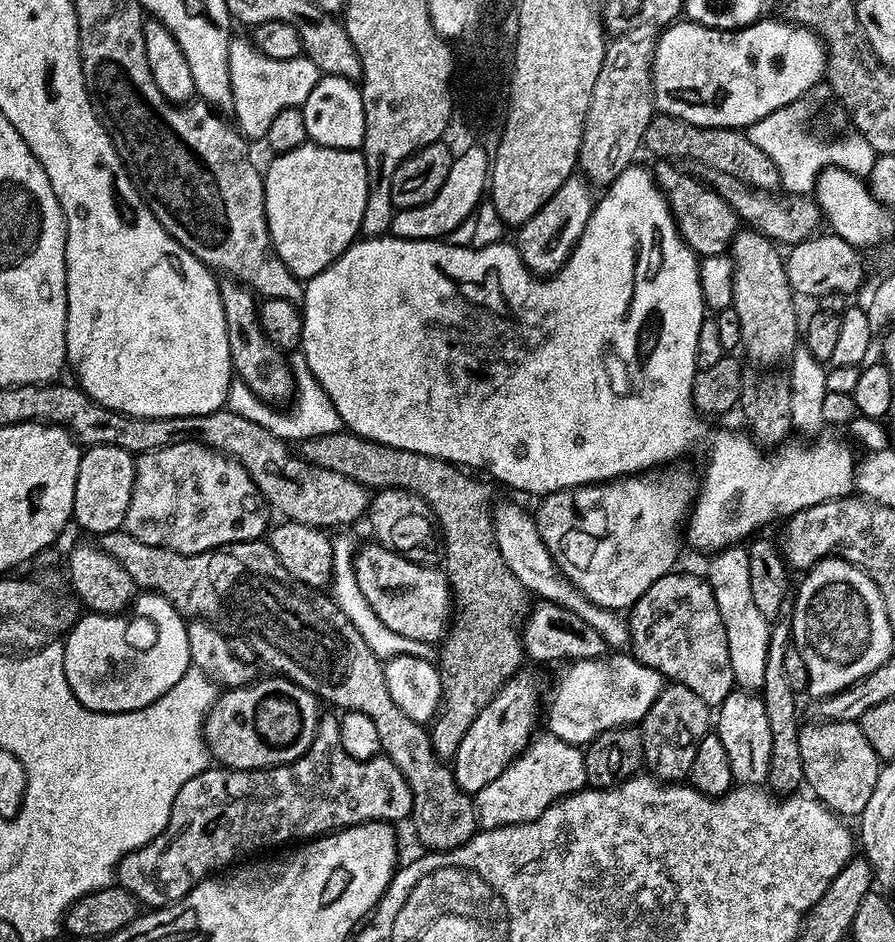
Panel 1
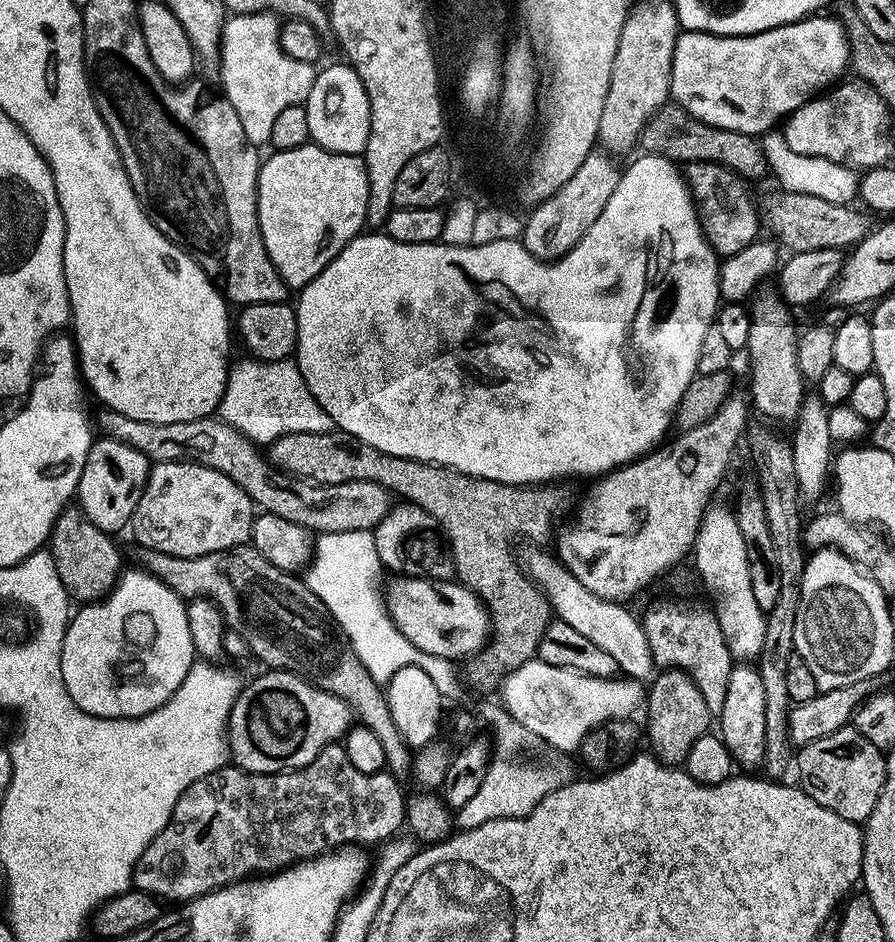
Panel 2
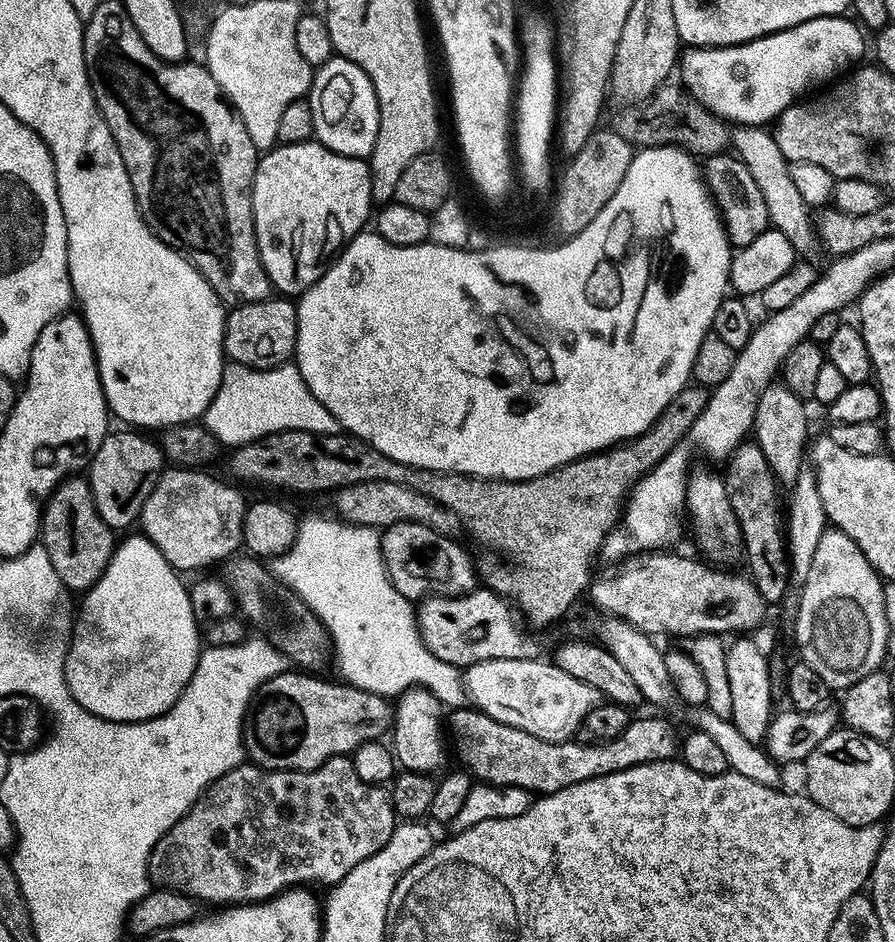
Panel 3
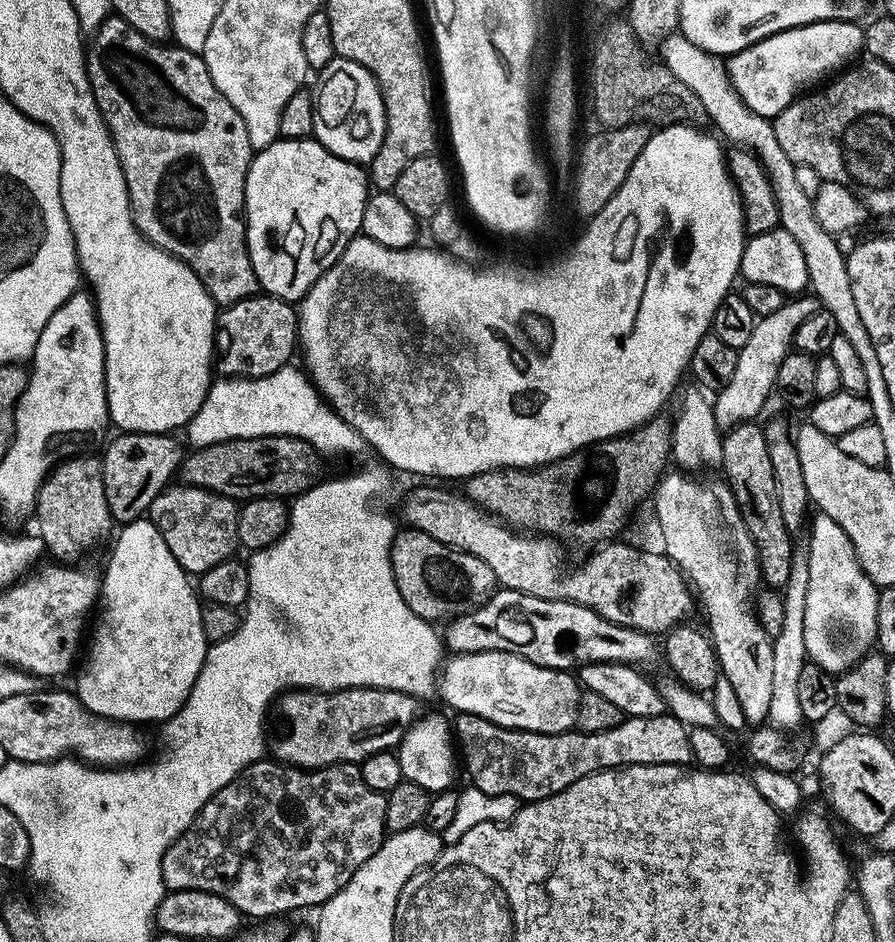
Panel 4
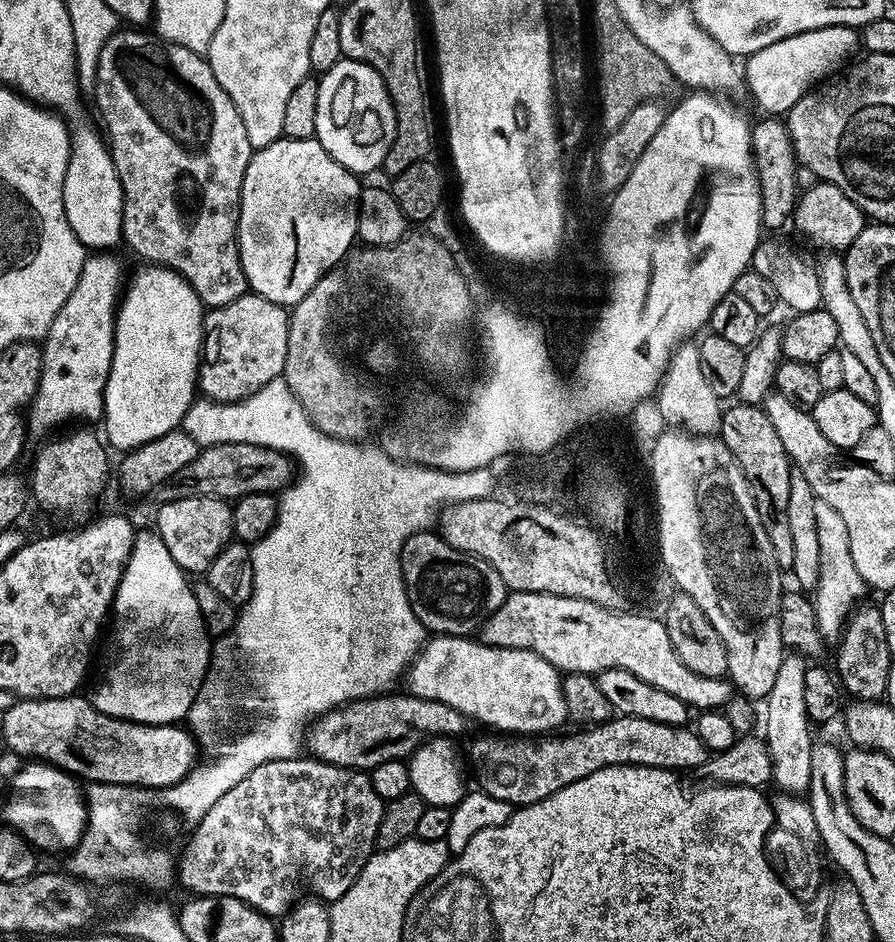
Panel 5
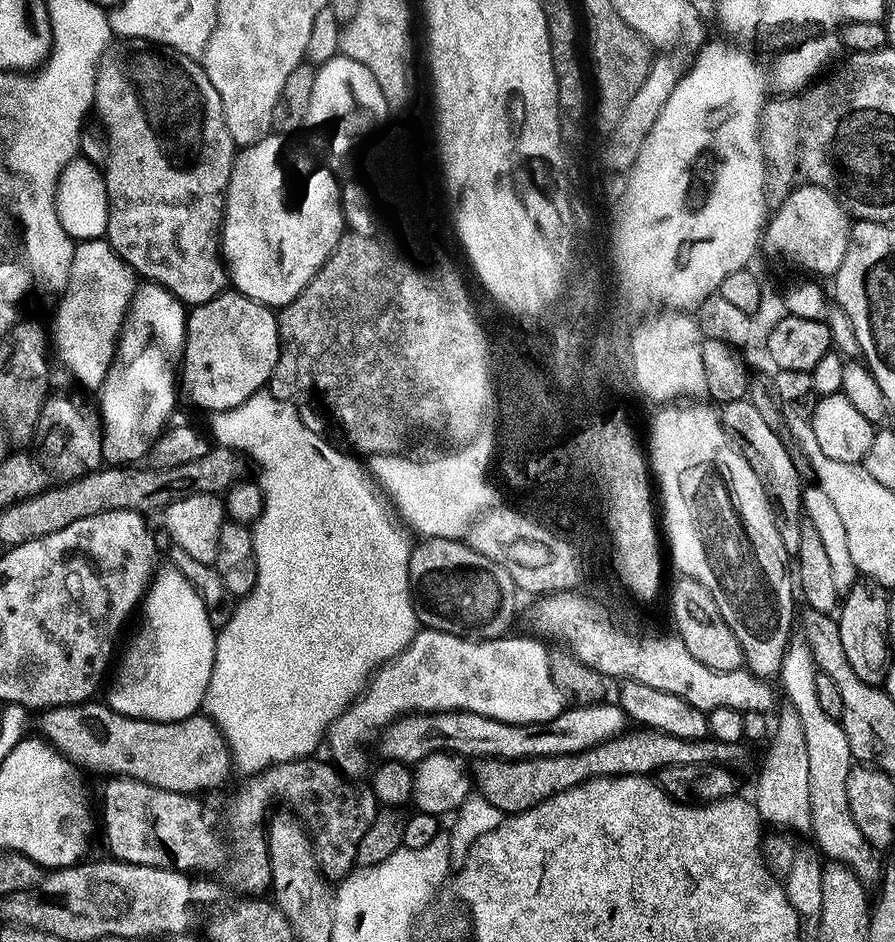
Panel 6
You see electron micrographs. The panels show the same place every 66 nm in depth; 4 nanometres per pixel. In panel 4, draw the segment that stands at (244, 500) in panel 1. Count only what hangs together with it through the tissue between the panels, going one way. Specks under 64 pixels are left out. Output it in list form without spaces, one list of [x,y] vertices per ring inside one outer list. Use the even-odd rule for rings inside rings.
[[[173,483],[159,492],[148,507],[147,515],[158,526],[170,554],[189,574],[203,574],[214,566],[229,559],[238,548],[237,501],[228,496],[219,496],[217,492],[208,492],[205,488],[195,488],[192,484]]]

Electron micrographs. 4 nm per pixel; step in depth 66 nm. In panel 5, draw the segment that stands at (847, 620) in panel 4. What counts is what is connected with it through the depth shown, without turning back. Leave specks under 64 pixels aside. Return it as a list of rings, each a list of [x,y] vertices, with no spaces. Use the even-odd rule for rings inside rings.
[[[819,499],[814,509],[821,566],[818,567],[818,582],[812,605],[816,611],[820,632],[826,638],[832,638],[832,636],[836,638],[843,633],[844,625],[858,602],[865,599],[866,585],[862,575],[858,574],[857,567],[854,566],[854,559],[851,558],[850,539],[841,515],[827,502]]]

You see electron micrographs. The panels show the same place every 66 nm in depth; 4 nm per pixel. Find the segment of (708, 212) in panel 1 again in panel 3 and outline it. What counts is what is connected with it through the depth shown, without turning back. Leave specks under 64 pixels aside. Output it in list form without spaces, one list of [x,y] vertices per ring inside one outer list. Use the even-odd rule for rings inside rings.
[[[735,154],[710,156],[703,161],[702,179],[708,185],[708,195],[724,221],[724,230],[728,243],[733,249],[744,248],[770,228],[766,198],[762,198],[762,190],[758,190],[758,182],[750,175],[750,170]]]

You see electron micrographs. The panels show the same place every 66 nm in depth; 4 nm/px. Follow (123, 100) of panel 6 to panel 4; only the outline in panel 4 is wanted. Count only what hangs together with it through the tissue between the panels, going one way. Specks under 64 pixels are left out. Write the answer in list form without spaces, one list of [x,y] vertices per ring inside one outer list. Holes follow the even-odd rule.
[[[110,14],[100,23],[86,48],[88,80],[126,178],[134,226],[150,243],[171,252],[194,270],[217,305],[237,304],[258,292],[244,233],[246,174],[254,155],[250,134],[246,134],[246,122],[242,122],[234,106],[214,86],[203,55],[168,46],[147,40],[130,22]]]

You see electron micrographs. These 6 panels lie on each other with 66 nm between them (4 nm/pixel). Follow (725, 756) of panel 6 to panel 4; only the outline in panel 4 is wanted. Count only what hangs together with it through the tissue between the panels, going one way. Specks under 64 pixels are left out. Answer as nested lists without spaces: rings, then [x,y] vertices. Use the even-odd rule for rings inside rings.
[[[469,712],[459,713],[454,720],[454,736],[458,741],[462,768],[472,779],[469,780],[471,787],[487,795],[513,795],[520,802],[553,796],[578,782],[578,778],[586,778],[607,768],[623,768],[625,764],[691,765],[693,758],[688,729],[682,721],[669,714],[654,718],[629,716],[612,729],[598,733],[569,730],[546,734],[500,728],[491,720]]]

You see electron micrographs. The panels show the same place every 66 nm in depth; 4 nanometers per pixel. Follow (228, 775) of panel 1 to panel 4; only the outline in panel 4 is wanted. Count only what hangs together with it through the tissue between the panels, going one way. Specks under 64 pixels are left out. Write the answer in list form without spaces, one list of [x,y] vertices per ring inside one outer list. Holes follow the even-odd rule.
[[[261,758],[255,764],[245,768],[243,772],[239,772],[226,786],[222,786],[222,790],[218,790],[218,794],[214,794],[210,802],[202,806],[192,825],[166,850],[162,858],[164,887],[170,892],[206,890],[210,894],[218,894],[226,898],[226,902],[234,905],[245,917],[280,918],[283,912],[292,912],[295,908],[313,907],[312,909],[315,909],[330,898],[334,898],[334,894],[338,894],[338,890],[342,890],[342,886],[346,886],[350,878],[354,878],[354,870],[358,870],[358,866],[362,866],[366,858],[370,858],[380,849],[386,835],[387,801],[385,793],[370,790],[370,786],[366,786],[366,778],[362,778],[359,767],[355,764],[331,764],[325,768],[313,769],[293,768],[272,758]]]

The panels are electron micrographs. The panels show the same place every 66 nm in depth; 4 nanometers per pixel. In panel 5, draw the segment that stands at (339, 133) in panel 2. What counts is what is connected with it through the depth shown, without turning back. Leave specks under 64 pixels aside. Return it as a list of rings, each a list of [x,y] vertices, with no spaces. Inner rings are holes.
[[[341,58],[319,77],[318,122],[314,139],[357,178],[380,172],[396,137],[396,108],[382,78],[368,64]]]

